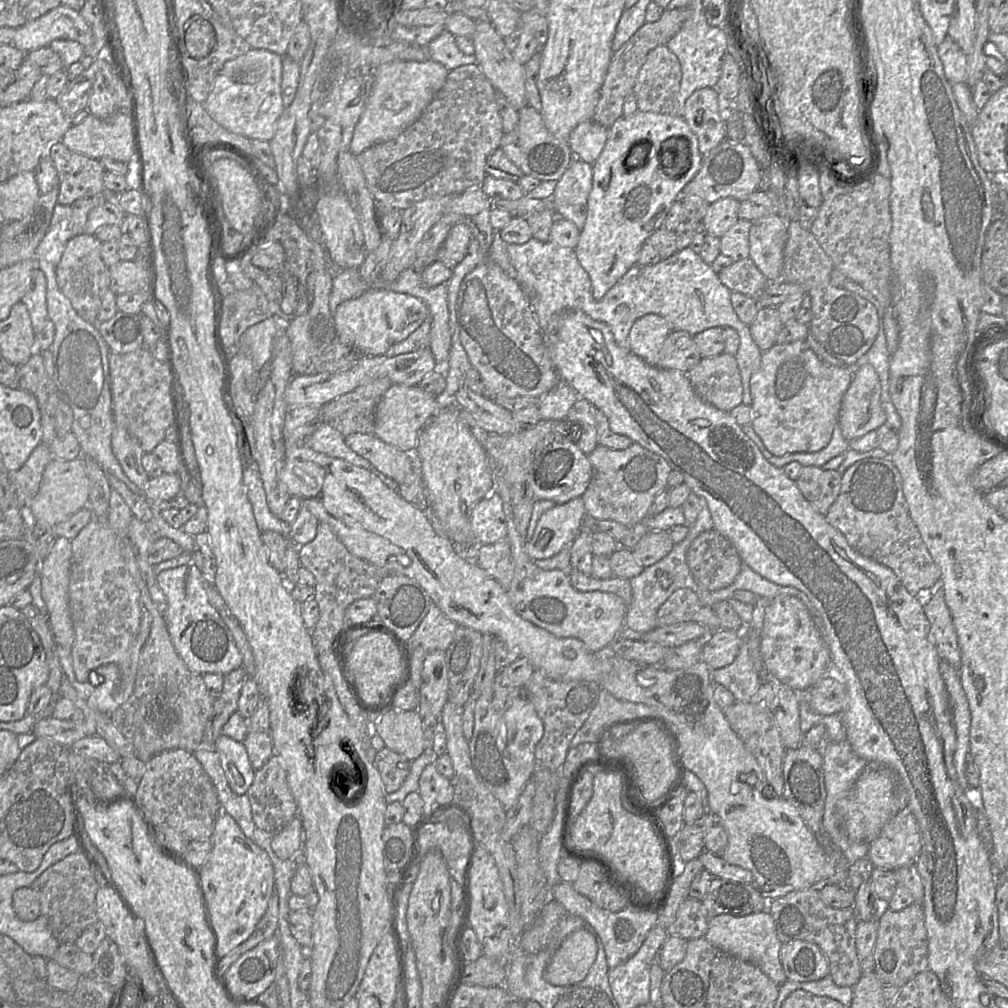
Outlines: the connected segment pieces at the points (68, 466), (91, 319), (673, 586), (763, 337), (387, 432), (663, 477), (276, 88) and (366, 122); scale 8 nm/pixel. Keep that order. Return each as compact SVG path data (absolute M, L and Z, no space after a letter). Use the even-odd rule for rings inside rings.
M84 457L74 460L53 459L43 471L39 490L29 506L30 515L37 523L55 526L87 507L89 494L89 479L86 474Z
M80 234L69 240L57 266L57 283L77 314L98 329L98 312L103 296L110 287L109 267L100 254L101 242L95 235Z
M699 498L700 511L694 524L689 527L686 537L679 543L673 545L670 553L655 564L645 567L643 571L630 579L632 588L632 601L628 606L625 616L625 627L639 633L645 634L657 627L657 611L660 606L679 589L690 589L694 593L700 587L690 571L686 561L686 553L692 541L702 532L711 530L713 525L710 510L705 498Z
M777 307L759 308L750 325L750 334L758 348L763 352L776 344L776 337L782 327Z
M393 384L383 394L380 401L376 406L375 411L375 435L382 441L389 445L396 447L397 449L405 452L413 452L417 445L419 434L423 428L429 423L432 417L443 407L461 407L459 405L445 406L441 404L437 397L425 392L417 385L405 386L402 384Z
M636 442L623 450L598 444L588 458L592 476L581 498L587 514L596 519L612 520L624 525L641 523L647 517L655 497L668 489L667 480L672 471L668 462Z
M251 48L247 53L224 63L203 107L213 120L230 132L249 139L270 141L284 110L281 79L282 57L266 49Z
M431 58L423 62L395 60L373 71L373 87L354 128L349 150L358 155L374 144L386 142L420 118L436 93L443 87L449 70Z

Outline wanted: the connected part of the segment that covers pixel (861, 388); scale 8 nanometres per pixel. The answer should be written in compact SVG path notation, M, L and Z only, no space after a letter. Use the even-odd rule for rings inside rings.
M864 364L854 370L840 404L838 422L847 441L876 431L886 423L881 405L881 386L875 369Z

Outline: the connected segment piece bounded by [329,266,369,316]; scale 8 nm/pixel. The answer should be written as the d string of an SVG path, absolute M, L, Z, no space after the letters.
M335 266L329 298L329 306L333 316L342 302L360 295L368 288L369 285L360 277L358 268L338 269Z

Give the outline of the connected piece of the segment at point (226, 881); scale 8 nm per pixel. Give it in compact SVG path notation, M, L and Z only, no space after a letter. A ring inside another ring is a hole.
M227 812L217 816L211 840L212 850L206 863L197 869L199 870L197 878L201 882L204 899L208 904L211 920L217 933L218 953L225 957L251 936L266 912L270 898L274 893L274 868L267 852L249 839L235 819Z

